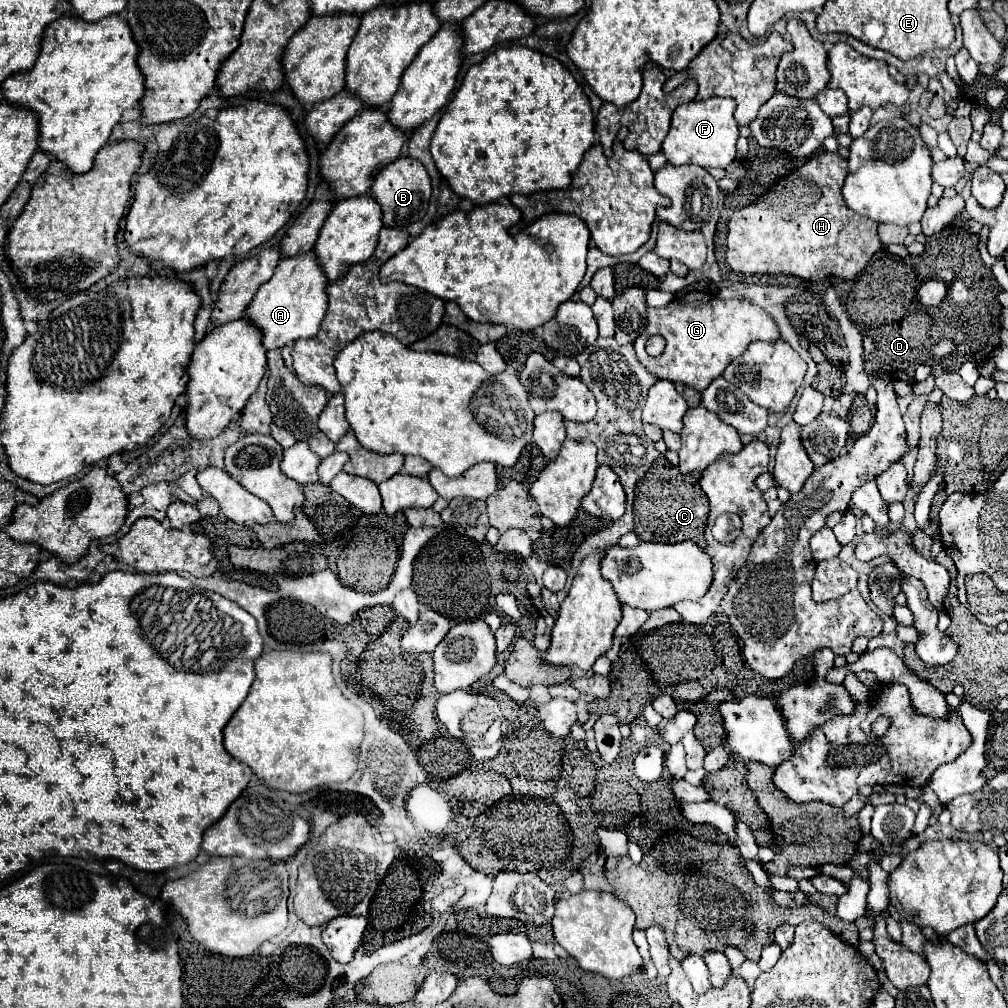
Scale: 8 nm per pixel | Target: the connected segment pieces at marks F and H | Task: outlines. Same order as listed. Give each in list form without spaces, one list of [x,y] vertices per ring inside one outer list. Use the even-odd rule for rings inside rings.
[[[711,96],[707,100],[693,100],[681,104],[673,112],[673,122],[667,138],[663,140],[661,152],[673,166],[697,164],[701,168],[727,168],[735,160],[735,142],[739,138],[739,124],[733,118],[733,98]]]
[[[817,152],[813,158],[809,158],[801,168],[793,170],[789,176],[785,176],[783,180],[779,180],[777,186],[773,186],[773,190],[769,190],[767,194],[763,194],[755,204],[747,206],[747,208],[741,208],[741,210],[735,210],[733,216],[729,218],[729,232],[727,232],[727,264],[735,270],[735,272],[741,272],[741,274],[793,274],[797,278],[803,278],[803,280],[821,280],[821,274],[823,278],[825,276],[839,276],[839,278],[845,278],[845,280],[853,280],[865,266],[867,262],[871,260],[871,256],[881,248],[881,242],[877,238],[877,222],[865,218],[865,216],[859,216],[855,212],[851,212],[845,202],[843,202],[843,196],[841,196],[841,186],[843,186],[843,180],[847,176],[847,160],[841,158],[837,152],[831,154],[831,152]]]

